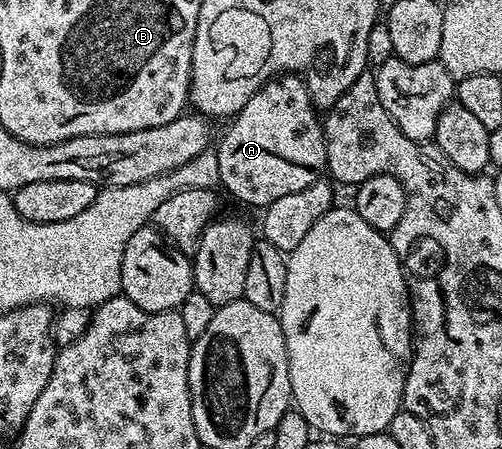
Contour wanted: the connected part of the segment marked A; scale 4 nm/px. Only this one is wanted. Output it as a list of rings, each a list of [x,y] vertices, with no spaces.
[[[279,73],[274,79],[267,80],[263,88],[249,97],[232,123],[235,124],[224,133],[219,147],[217,143],[217,165],[221,187],[237,202],[266,209],[273,201],[289,197],[289,193],[301,193],[301,189],[324,178],[327,171],[327,146],[323,136],[323,119],[311,99],[311,90],[298,74]]]

